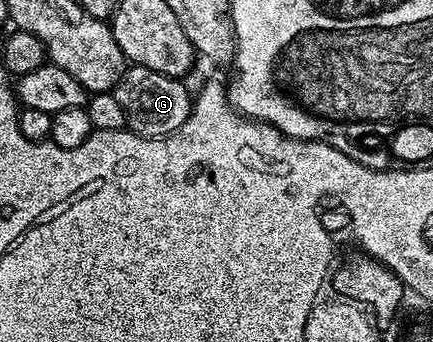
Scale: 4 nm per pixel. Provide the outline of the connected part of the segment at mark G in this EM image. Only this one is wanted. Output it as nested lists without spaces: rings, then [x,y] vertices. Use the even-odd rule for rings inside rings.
[[[137,65],[127,66],[122,74],[122,79],[114,87],[113,94],[116,101],[120,101],[120,109],[126,118],[126,127],[133,131],[135,135],[143,135],[146,139],[160,139],[163,135],[173,135],[180,125],[184,125],[190,116],[192,106],[192,91],[185,87],[182,79],[173,79],[167,75],[156,73],[147,67]]]

